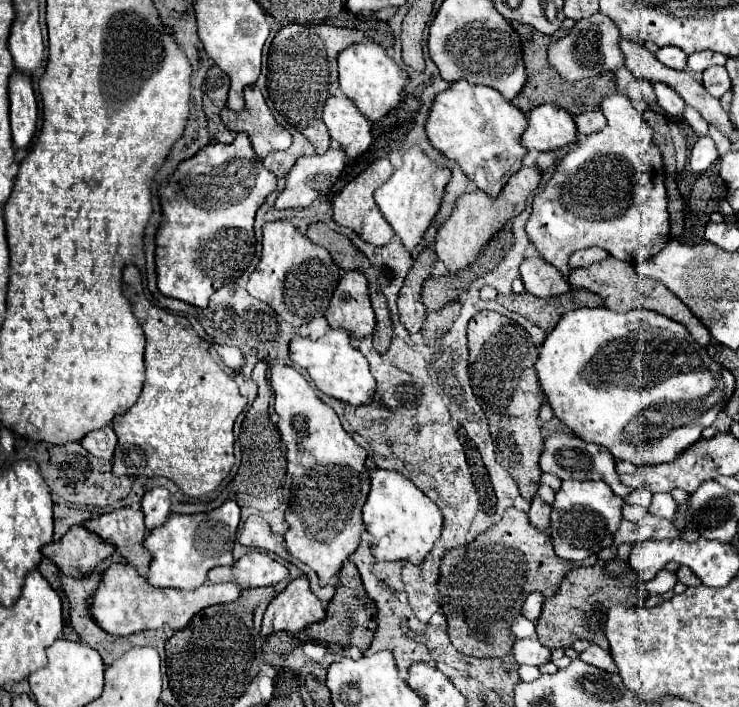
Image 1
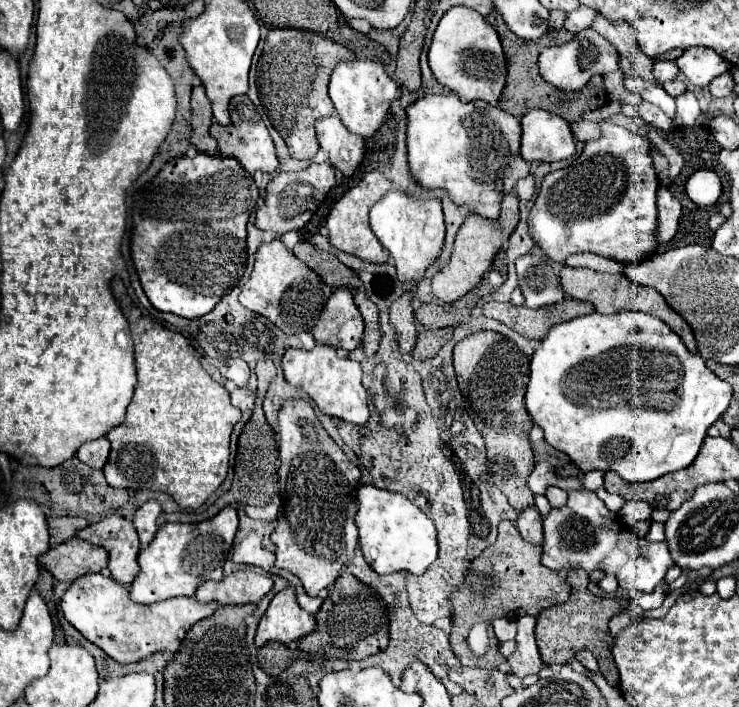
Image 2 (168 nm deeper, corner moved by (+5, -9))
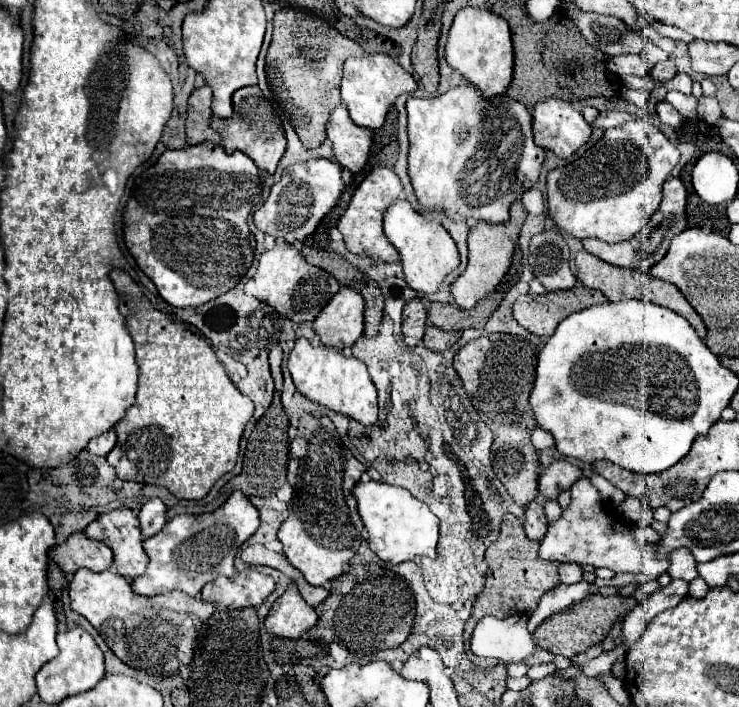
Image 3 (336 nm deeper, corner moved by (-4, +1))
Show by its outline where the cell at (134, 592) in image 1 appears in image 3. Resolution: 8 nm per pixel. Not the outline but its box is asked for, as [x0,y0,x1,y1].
[69,568,217,676]

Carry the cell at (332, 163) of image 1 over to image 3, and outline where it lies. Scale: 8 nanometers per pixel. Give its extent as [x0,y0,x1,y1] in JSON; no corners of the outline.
[253,158,345,244]

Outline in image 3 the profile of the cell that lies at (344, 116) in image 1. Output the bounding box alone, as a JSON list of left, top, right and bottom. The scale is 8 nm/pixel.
[327,104,371,172]

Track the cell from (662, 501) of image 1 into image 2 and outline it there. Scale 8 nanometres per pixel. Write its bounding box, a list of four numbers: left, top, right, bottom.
[619,500,654,527]

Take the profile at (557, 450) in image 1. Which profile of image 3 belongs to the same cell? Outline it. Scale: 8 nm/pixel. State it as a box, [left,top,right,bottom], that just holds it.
[539,460,583,500]

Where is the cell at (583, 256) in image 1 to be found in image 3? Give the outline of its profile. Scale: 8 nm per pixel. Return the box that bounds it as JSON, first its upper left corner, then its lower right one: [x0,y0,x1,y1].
[583,178,687,272]

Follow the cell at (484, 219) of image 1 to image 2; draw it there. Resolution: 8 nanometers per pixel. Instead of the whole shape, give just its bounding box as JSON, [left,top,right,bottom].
[432,192,520,302]

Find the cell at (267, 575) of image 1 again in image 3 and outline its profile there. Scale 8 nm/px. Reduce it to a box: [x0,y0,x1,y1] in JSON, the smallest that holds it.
[201,568,275,610]

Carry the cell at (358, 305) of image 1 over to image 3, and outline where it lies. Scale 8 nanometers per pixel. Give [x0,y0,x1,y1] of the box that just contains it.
[313,288,363,350]

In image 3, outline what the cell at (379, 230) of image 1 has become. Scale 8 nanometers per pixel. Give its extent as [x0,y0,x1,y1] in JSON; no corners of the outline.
[337,166,403,262]

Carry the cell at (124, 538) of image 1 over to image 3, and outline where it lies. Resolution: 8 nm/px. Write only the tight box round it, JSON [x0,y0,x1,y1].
[85,508,147,580]

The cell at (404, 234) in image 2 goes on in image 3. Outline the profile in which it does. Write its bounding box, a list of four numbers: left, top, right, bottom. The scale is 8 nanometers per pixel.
[385,200,459,294]

